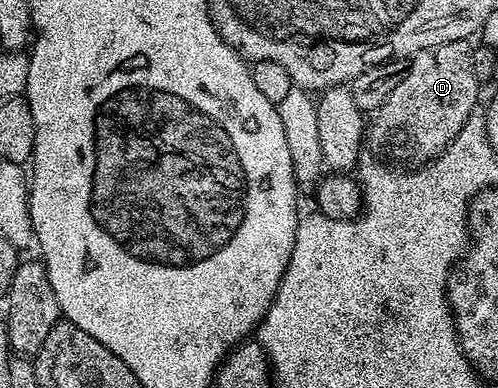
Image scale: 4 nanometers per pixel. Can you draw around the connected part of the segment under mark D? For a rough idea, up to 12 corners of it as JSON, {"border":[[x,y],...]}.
{"border":[[466,41],[409,58],[368,125],[379,158],[440,156],[479,108]]}

